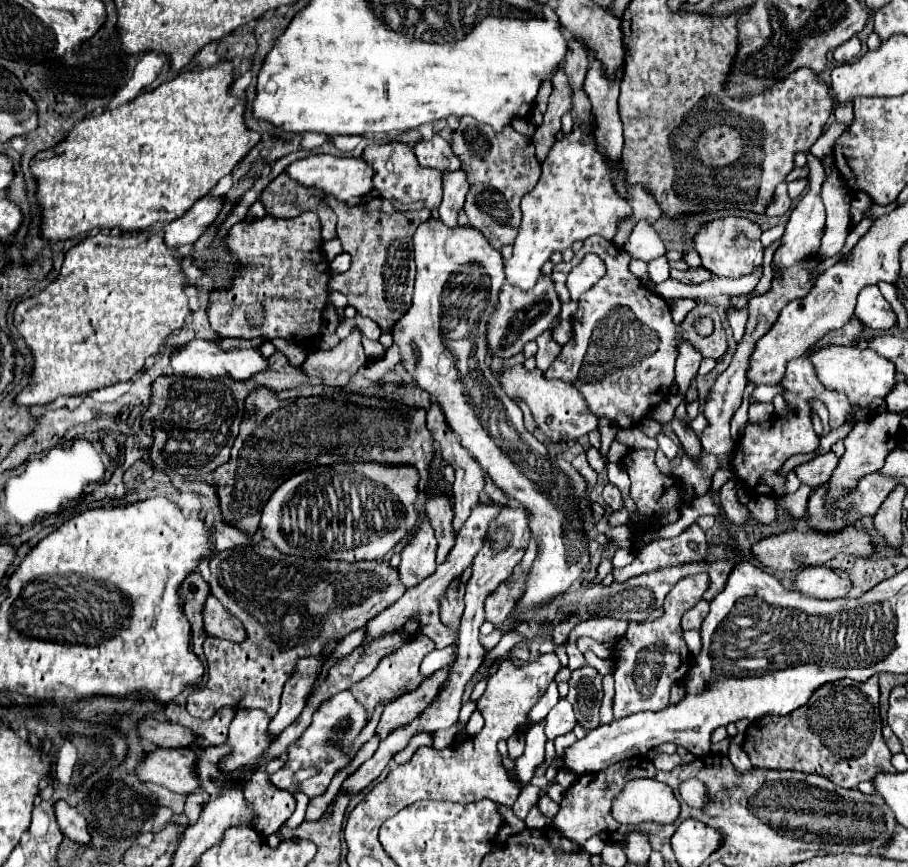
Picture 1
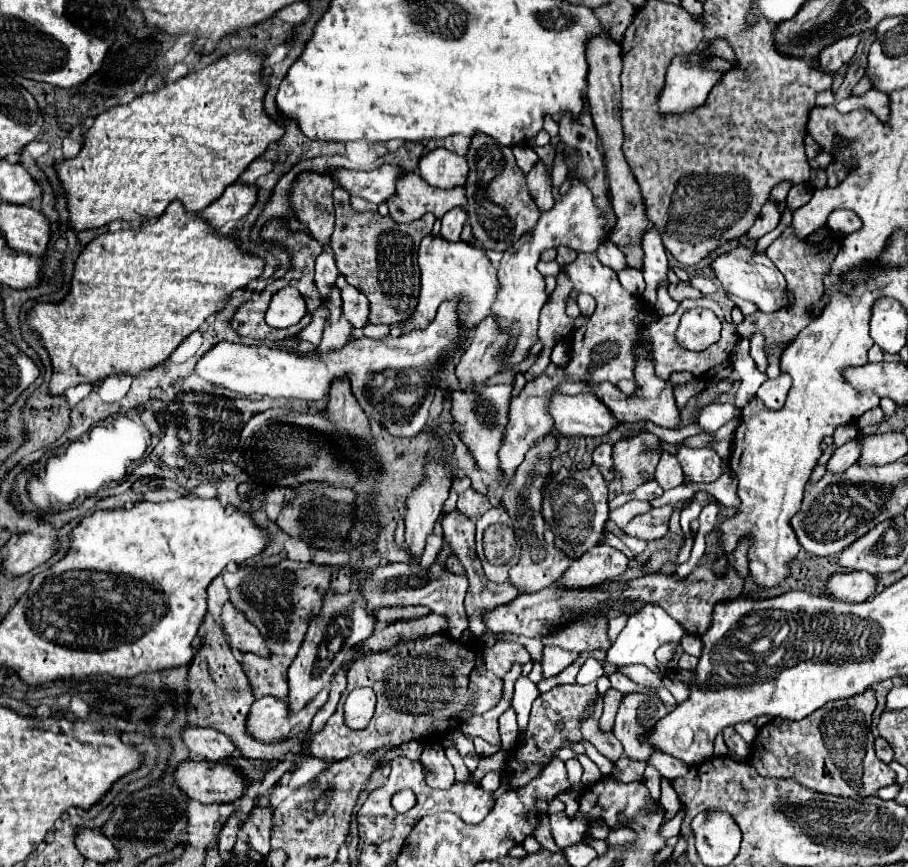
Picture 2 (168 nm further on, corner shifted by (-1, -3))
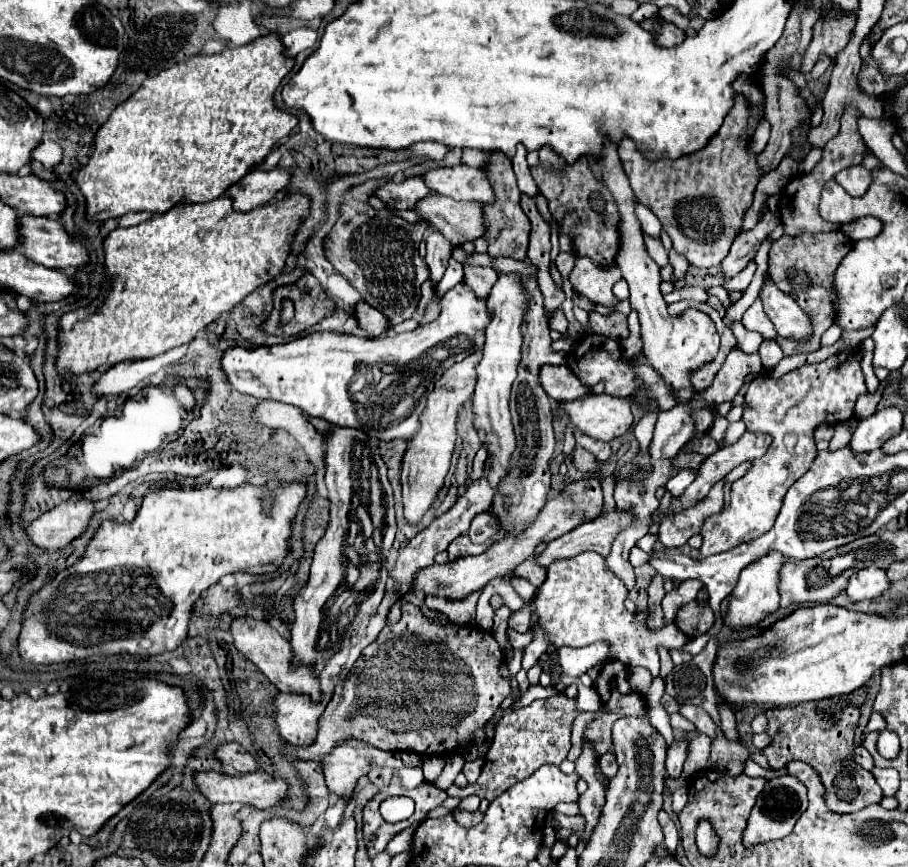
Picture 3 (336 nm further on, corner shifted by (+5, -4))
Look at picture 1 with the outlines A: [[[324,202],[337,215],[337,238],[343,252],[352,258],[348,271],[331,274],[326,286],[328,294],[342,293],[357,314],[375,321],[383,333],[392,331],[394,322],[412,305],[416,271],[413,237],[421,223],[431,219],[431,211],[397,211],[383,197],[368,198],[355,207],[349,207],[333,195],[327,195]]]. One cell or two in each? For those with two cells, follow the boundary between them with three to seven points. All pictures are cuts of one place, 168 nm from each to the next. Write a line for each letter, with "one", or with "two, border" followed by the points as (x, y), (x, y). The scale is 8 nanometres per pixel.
A: one

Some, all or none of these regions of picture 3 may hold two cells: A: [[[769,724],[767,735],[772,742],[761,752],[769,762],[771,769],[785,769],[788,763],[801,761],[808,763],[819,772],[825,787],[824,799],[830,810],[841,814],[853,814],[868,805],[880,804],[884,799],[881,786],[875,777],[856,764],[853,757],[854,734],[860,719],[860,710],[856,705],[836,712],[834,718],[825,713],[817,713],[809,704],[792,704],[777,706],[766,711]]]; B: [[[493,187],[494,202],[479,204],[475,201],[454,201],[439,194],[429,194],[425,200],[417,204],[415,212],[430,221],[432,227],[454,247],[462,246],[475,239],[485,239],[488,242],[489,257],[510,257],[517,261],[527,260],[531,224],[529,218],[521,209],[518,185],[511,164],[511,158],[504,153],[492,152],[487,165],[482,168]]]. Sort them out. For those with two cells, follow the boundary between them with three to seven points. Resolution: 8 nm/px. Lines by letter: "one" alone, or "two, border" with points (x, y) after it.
A: one
B: two, border (483, 204), (485, 229), (482, 236)

